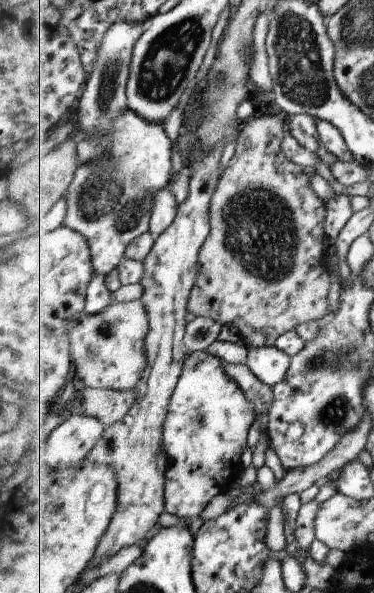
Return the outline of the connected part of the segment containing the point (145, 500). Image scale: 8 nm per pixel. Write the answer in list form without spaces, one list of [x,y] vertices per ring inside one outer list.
[[[219,144],[213,148],[209,154],[203,152],[201,146],[195,146],[189,162],[189,172],[191,182],[189,182],[189,198],[179,205],[179,212],[175,222],[164,234],[156,240],[149,256],[143,261],[145,272],[141,279],[143,286],[143,296],[141,302],[149,311],[149,334],[145,338],[145,352],[148,354],[149,366],[144,372],[144,377],[137,384],[135,391],[137,402],[129,410],[124,420],[115,422],[105,429],[105,434],[97,442],[97,446],[88,454],[89,460],[95,464],[107,464],[113,466],[115,478],[119,484],[117,490],[117,514],[113,516],[113,522],[109,524],[109,530],[105,532],[105,538],[101,540],[101,546],[97,548],[96,558],[89,567],[98,565],[100,558],[111,558],[115,556],[121,548],[139,544],[141,540],[149,540],[158,533],[159,516],[165,510],[165,487],[167,484],[167,452],[163,450],[163,434],[165,434],[165,420],[169,414],[169,405],[173,394],[176,393],[177,383],[180,381],[181,373],[184,372],[188,362],[187,345],[183,344],[185,338],[185,326],[189,313],[188,304],[192,298],[192,290],[196,286],[197,277],[200,274],[200,250],[211,232],[211,209],[212,198],[215,194],[221,175],[224,173],[223,166],[220,165],[221,156],[225,144]]]

